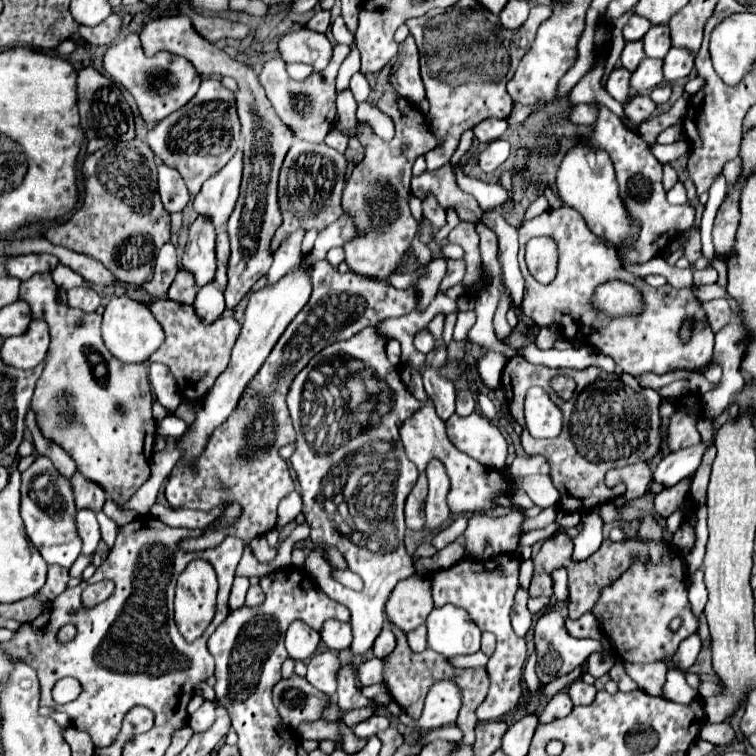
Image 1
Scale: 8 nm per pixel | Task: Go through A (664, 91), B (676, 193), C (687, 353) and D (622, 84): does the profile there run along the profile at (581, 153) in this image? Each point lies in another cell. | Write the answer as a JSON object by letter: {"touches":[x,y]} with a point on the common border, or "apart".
{"A":"apart","B":"apart","C":{"touches":[588,227]},"D":"apart"}

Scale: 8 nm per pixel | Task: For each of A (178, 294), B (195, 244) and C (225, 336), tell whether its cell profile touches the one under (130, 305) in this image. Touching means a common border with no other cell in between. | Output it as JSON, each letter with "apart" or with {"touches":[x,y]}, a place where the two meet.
{"A":"apart","B":"apart","C":{"touches":[162,329]}}

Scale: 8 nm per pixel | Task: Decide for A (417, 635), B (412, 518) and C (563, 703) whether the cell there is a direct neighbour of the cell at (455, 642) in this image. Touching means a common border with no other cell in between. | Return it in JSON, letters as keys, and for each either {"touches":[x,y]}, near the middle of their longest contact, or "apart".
{"A":{"touches":[426,635]},"B":"apart","C":"apart"}

